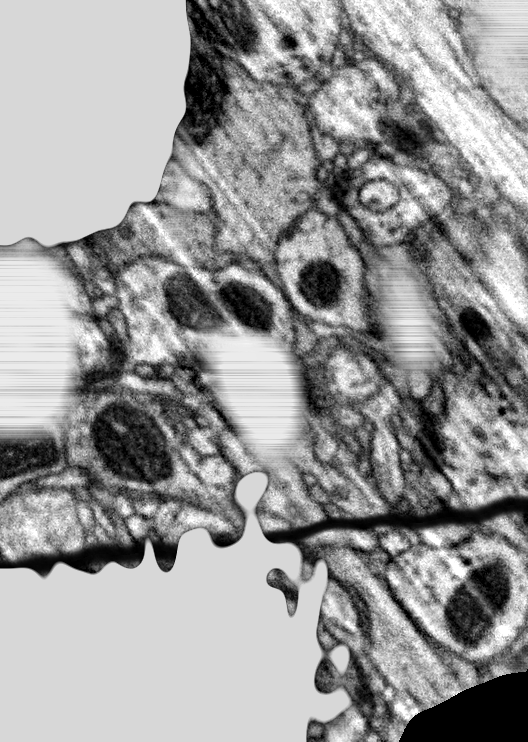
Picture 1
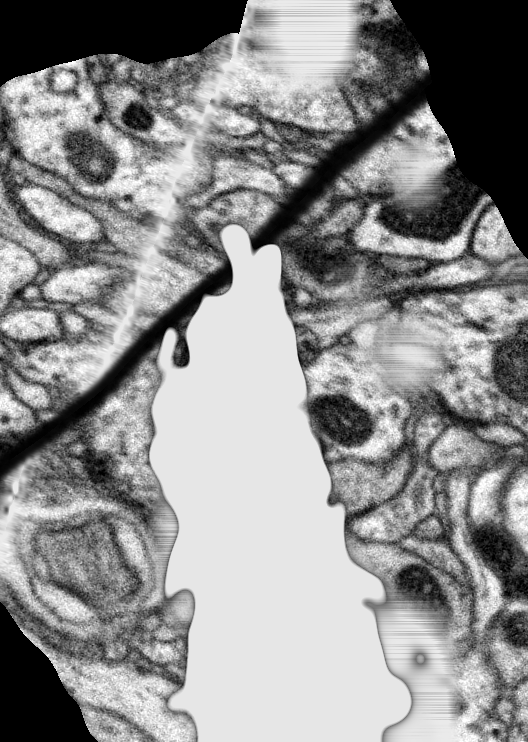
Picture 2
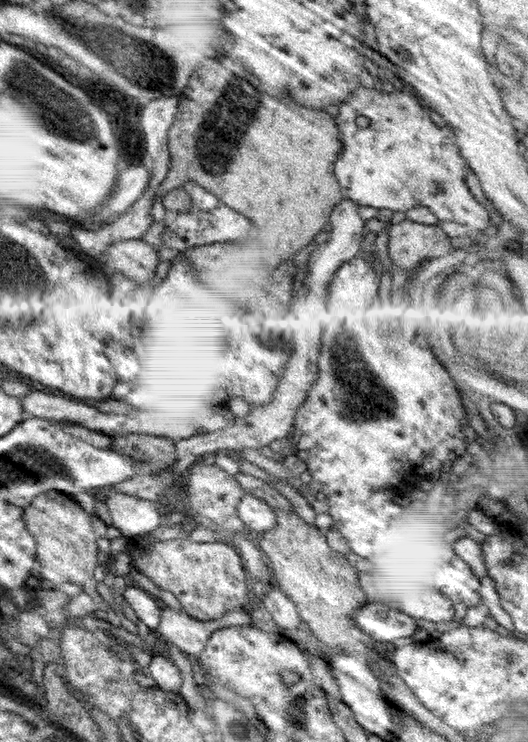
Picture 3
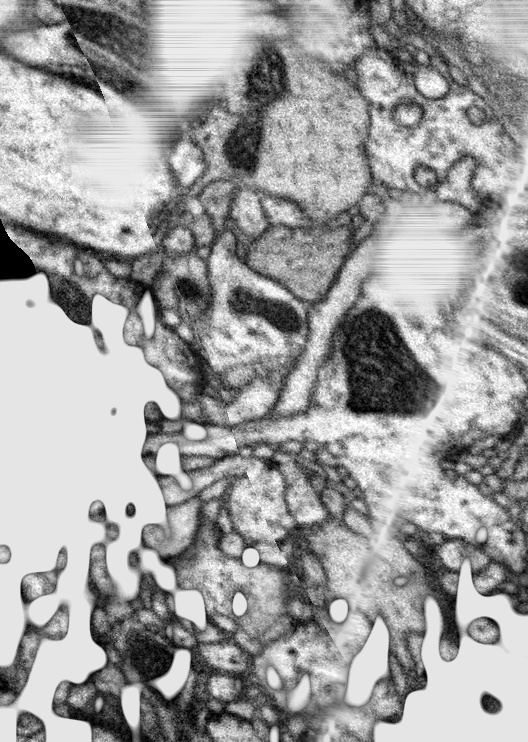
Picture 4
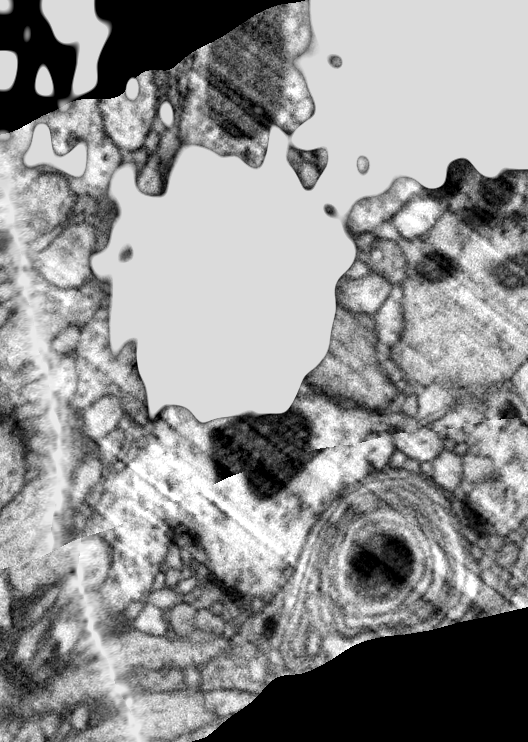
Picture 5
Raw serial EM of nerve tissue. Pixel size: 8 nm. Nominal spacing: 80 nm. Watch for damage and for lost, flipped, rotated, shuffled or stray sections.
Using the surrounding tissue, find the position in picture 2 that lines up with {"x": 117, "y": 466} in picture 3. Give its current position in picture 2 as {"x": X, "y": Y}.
{"x": 350, "y": 245}

